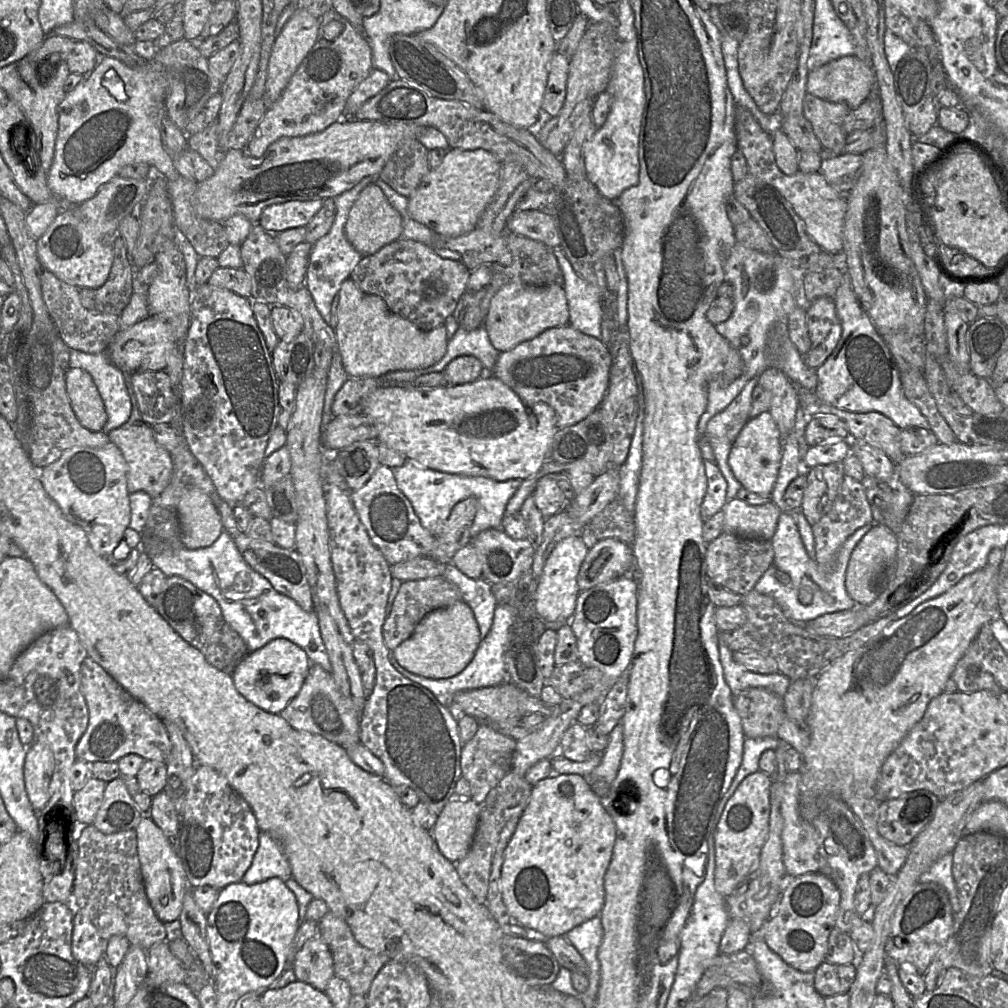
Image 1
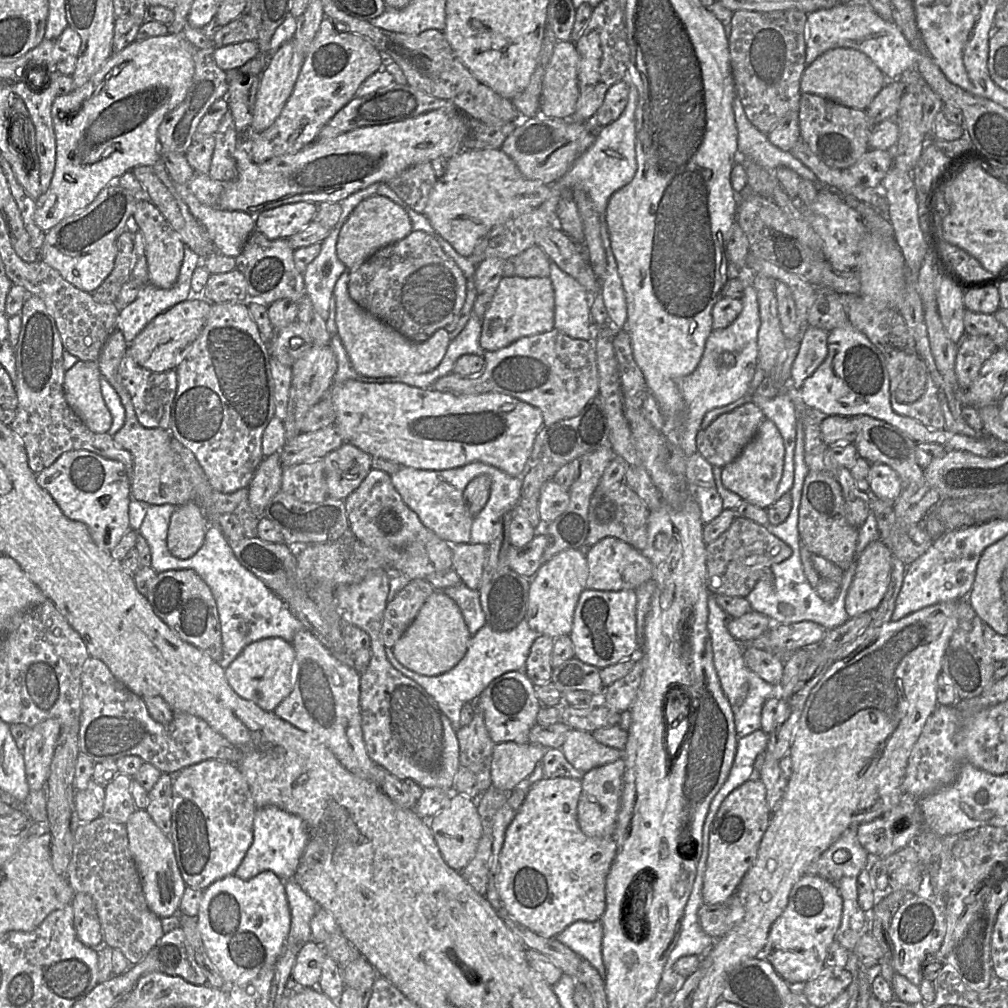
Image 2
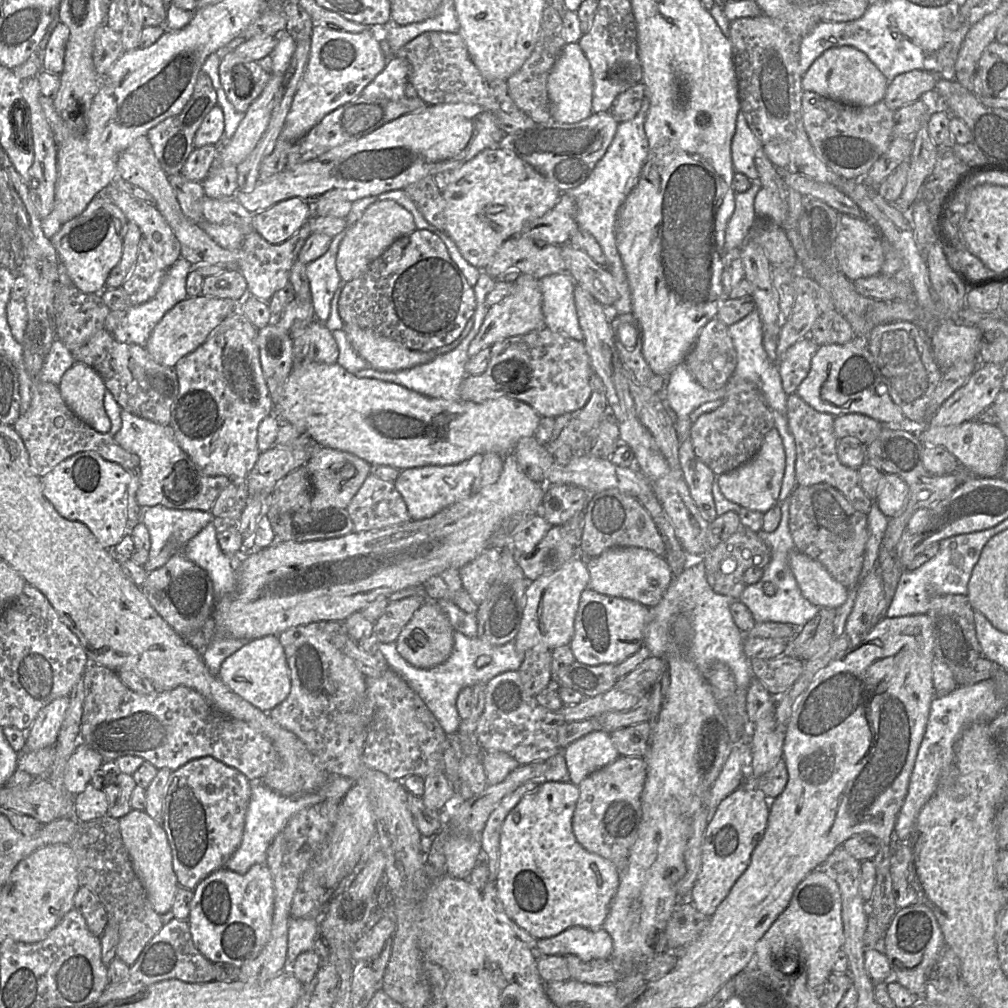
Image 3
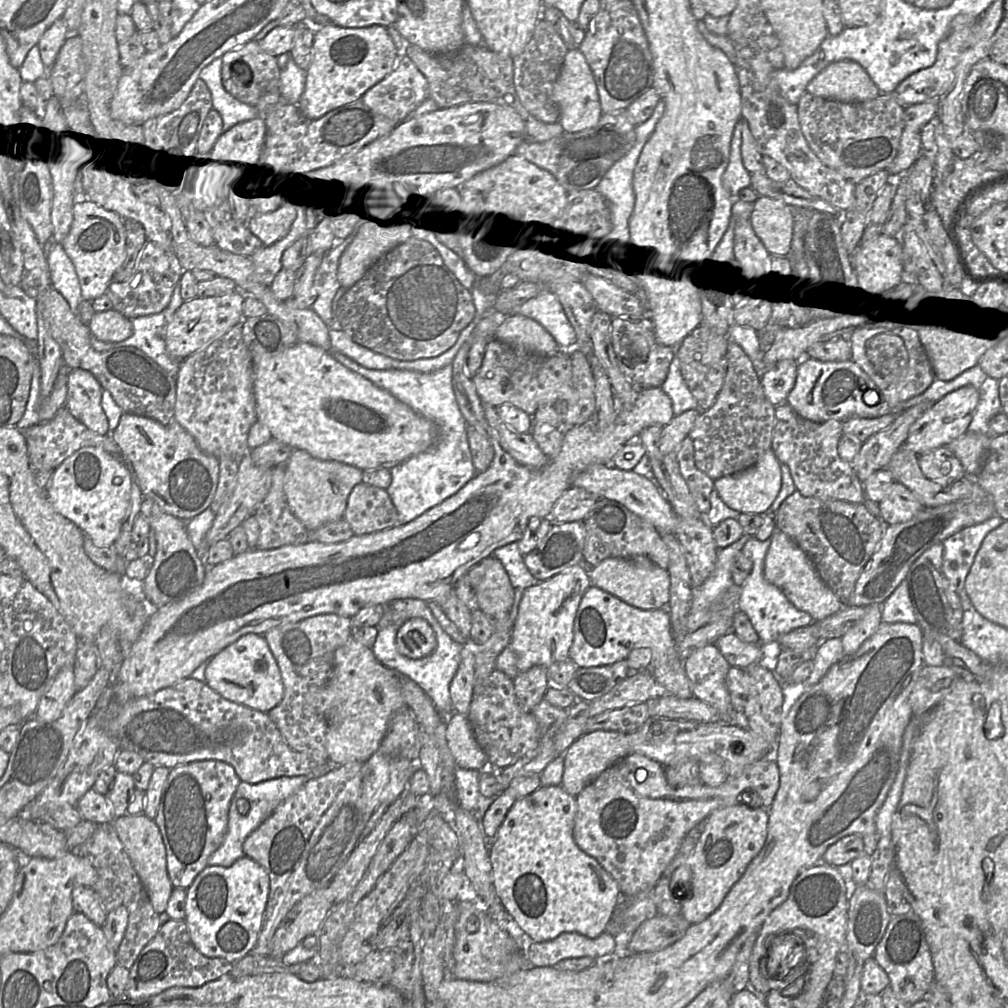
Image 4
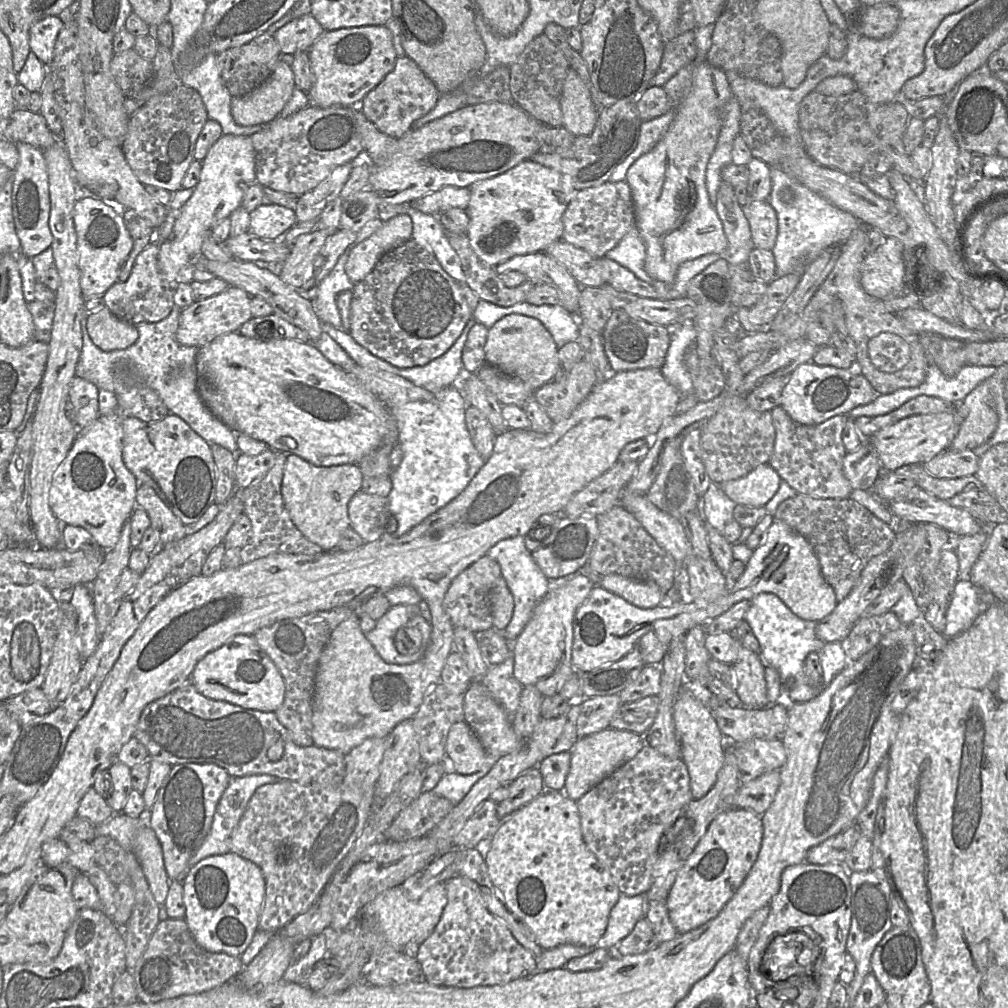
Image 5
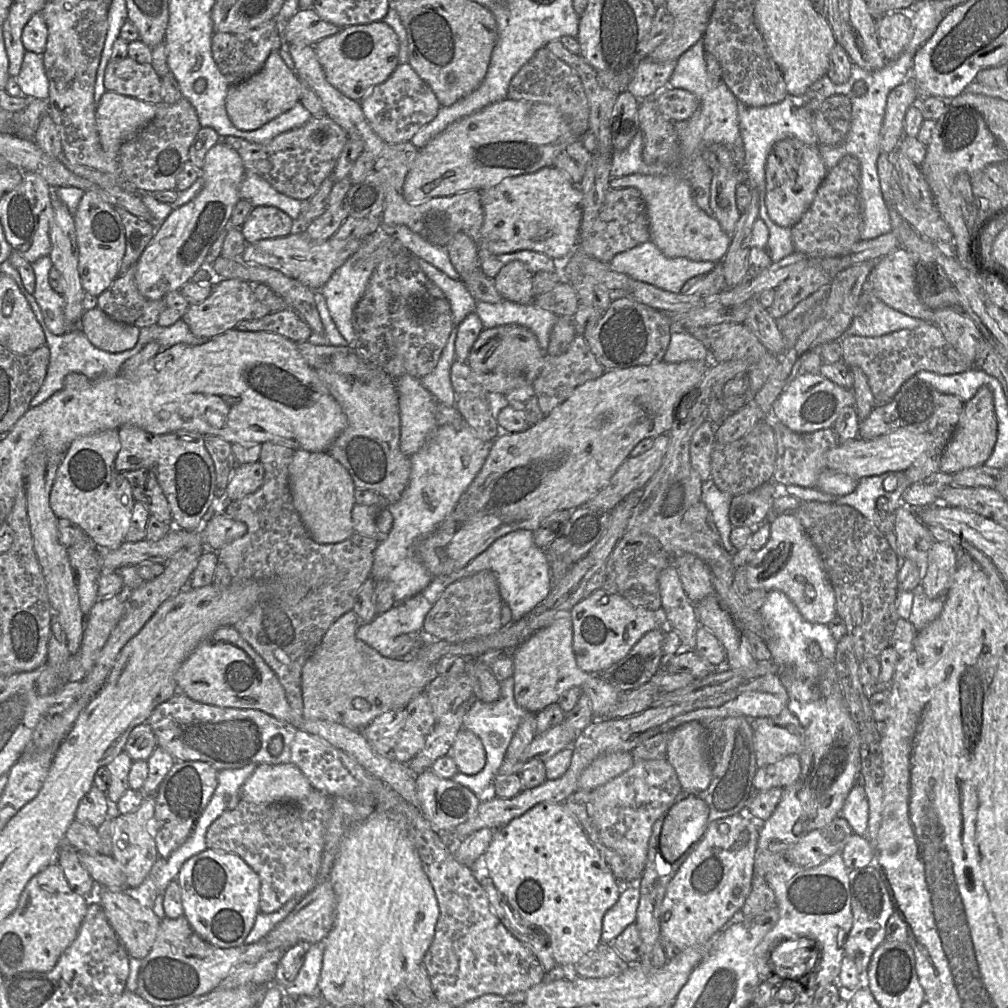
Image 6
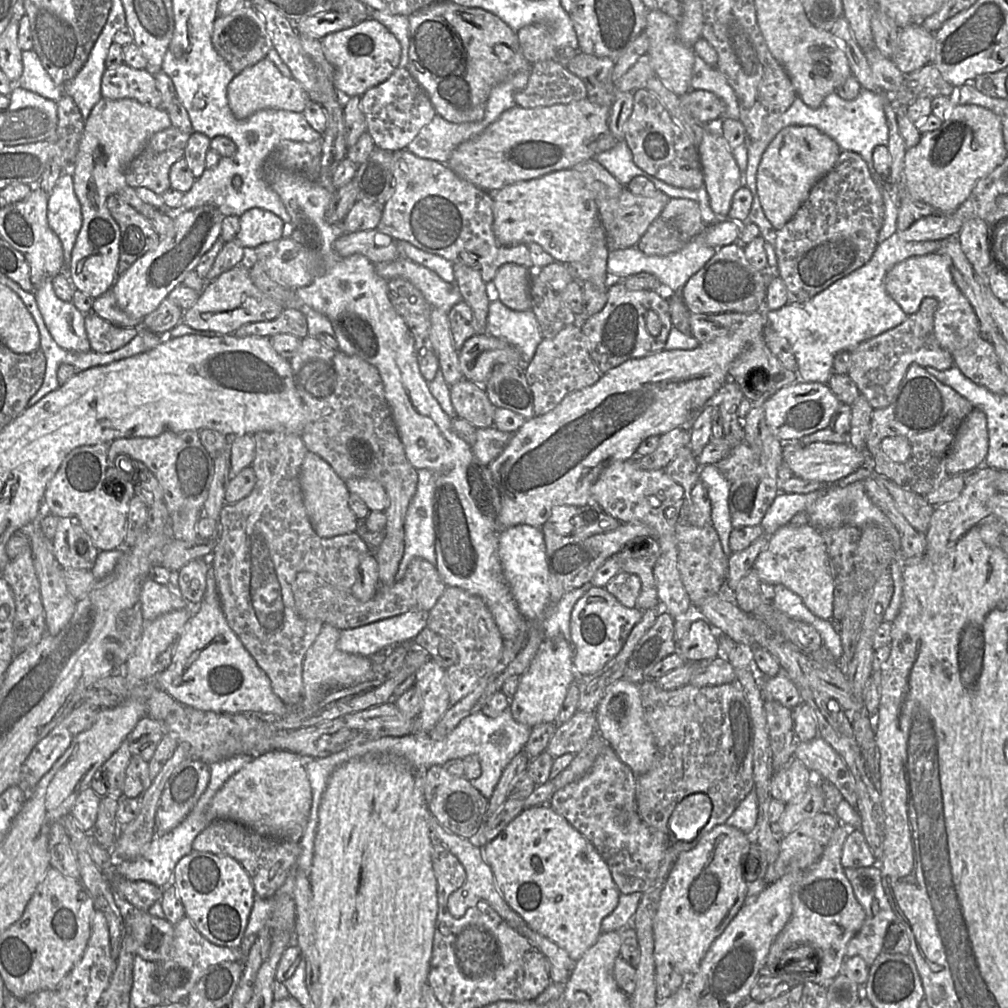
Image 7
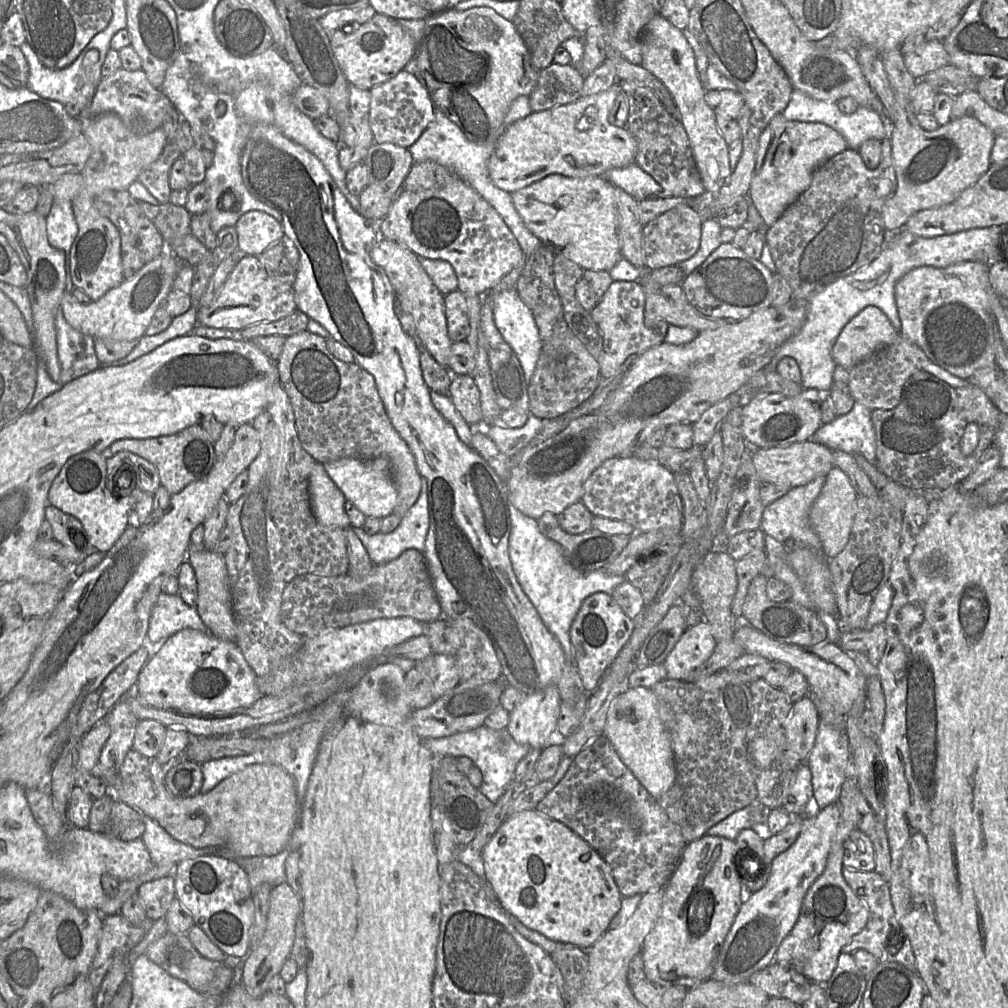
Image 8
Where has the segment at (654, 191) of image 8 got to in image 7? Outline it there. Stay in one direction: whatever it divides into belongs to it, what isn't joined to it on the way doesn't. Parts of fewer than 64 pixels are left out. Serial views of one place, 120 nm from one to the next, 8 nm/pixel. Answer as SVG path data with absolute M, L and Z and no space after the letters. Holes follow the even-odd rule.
M624 139L618 140L613 148L596 155L595 159L624 187L634 177L643 176L650 180L656 189L662 192L657 186L657 182L651 178L651 175L634 163L632 153Z

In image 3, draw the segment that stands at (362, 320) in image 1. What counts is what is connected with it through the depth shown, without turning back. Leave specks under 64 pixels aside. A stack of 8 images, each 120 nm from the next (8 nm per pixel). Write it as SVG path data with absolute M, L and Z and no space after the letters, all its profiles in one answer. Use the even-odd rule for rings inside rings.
M345 324L343 330L356 353L366 360L370 367L380 371L399 371L426 364L435 358L434 352L414 351L399 342L381 336L373 331L362 329L354 324Z

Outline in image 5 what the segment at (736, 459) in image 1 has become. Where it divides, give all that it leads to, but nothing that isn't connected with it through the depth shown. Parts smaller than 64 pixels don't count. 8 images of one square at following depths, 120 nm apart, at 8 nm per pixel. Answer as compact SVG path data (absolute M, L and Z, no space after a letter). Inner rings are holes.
M769 463L756 467L749 474L719 484L721 490L736 504L764 507L775 496L781 478Z

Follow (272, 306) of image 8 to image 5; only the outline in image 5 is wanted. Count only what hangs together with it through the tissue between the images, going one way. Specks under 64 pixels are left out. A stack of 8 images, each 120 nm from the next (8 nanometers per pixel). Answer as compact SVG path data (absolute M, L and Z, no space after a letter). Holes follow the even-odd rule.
M229 285L219 294L194 301L180 312L176 340L183 346L200 348L221 335L239 332L240 326L253 317L250 300L251 296L243 289Z

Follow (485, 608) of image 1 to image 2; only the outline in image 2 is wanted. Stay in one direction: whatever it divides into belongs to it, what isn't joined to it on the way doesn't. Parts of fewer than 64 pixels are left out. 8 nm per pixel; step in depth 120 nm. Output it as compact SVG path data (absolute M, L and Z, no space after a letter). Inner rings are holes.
M461 582L442 591L457 603L470 634L475 635L486 624L479 590L472 590Z

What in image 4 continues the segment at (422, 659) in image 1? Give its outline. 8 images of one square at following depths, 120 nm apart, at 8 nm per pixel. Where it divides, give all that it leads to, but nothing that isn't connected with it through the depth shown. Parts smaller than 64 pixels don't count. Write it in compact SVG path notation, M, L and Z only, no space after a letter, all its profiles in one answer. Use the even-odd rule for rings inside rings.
M423 618L408 619L397 631L396 649L409 659L422 659L430 655L436 646L435 632Z

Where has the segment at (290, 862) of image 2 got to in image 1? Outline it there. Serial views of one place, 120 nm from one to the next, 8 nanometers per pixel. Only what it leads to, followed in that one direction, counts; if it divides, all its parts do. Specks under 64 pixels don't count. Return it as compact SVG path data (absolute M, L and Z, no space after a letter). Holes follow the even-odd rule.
M260 831L258 848L242 882L253 885L272 877L287 881L292 878L291 866L280 844L269 834Z

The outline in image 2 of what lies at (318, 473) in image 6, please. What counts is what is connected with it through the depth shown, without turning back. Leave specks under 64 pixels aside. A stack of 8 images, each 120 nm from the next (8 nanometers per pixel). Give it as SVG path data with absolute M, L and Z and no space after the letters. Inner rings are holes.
M344 443L322 460L328 497L341 500L354 492L372 469L372 456L350 443Z

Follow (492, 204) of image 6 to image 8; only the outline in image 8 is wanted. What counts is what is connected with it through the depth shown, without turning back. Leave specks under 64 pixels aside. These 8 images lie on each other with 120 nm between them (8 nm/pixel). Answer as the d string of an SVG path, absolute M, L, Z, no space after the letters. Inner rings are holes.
M551 174L511 193L515 209L526 228L554 251L574 261L584 270L610 271L622 257L617 238L616 187L603 176L567 177Z

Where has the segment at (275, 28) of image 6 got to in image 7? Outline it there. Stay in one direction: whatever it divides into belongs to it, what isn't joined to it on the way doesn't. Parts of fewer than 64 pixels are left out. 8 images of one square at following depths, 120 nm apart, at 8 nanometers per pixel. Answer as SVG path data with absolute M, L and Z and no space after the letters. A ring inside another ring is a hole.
M252 5L236 8L226 16L218 16L214 22L212 43L236 75L266 58L267 53L273 48L266 24Z

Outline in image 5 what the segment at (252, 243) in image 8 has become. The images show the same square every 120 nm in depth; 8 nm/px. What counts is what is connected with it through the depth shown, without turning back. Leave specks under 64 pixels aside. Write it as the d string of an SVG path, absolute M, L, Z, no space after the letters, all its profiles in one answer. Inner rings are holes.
M269 202L249 213L248 232L262 239L280 239L296 224L295 210Z

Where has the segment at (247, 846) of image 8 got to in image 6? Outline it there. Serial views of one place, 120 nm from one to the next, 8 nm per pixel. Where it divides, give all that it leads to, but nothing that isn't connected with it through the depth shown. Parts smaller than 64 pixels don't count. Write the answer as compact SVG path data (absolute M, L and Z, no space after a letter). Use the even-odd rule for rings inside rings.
M258 764L240 789L241 800L269 804L300 802L313 787L294 764Z

